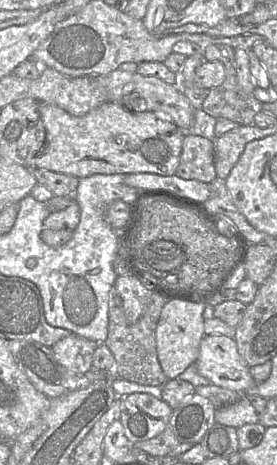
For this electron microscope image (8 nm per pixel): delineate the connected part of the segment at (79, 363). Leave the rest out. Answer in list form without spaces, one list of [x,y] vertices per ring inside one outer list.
[[[71,333],[52,347],[56,360],[73,374],[84,374],[91,369],[93,355],[98,343]]]

